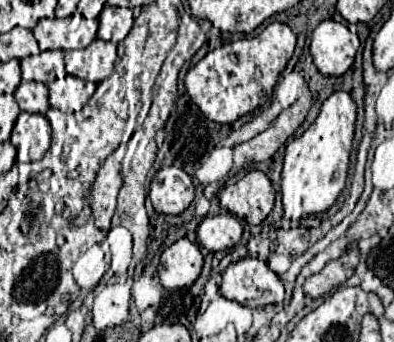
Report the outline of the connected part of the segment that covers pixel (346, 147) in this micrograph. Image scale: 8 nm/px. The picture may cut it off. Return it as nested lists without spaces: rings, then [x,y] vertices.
[[[336,91],[324,101],[316,121],[304,131],[304,135],[288,143],[282,169],[282,203],[286,219],[296,221],[304,215],[324,213],[336,203],[346,185],[354,121],[356,103],[346,91]]]

